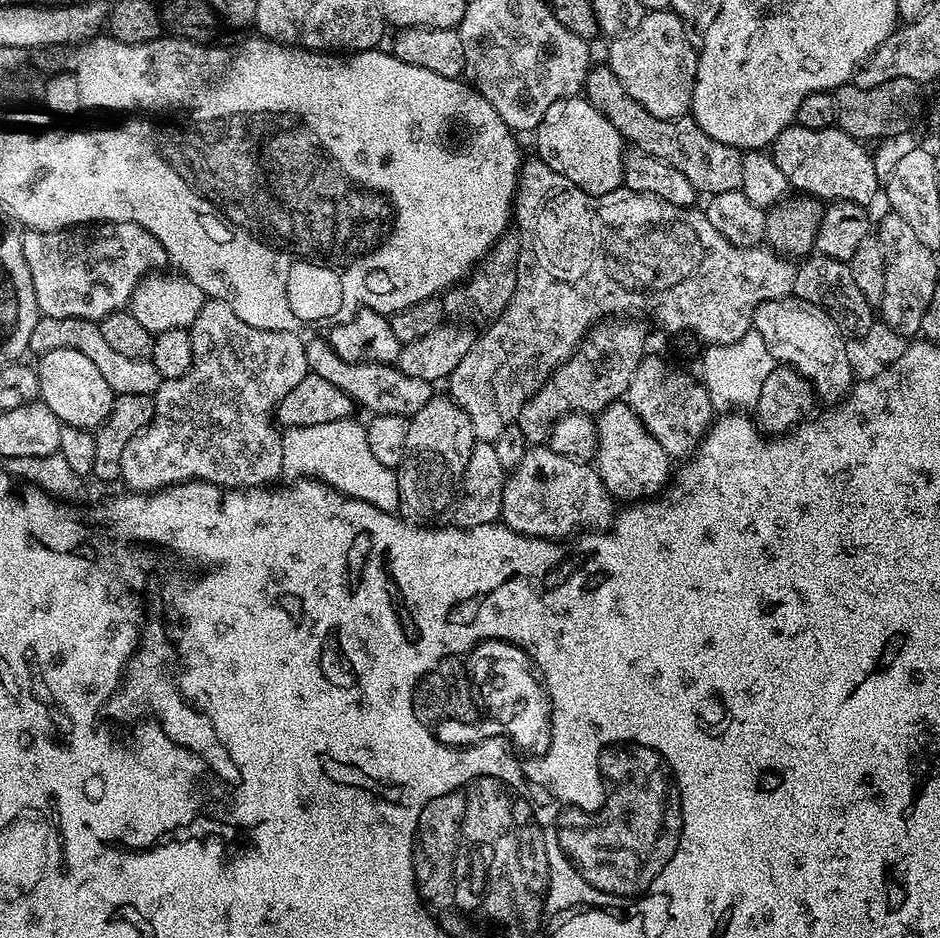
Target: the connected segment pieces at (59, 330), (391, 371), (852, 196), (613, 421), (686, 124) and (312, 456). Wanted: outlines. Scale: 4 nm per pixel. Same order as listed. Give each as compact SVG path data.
M41 316L38 326L34 326L34 331L30 334L28 352L33 357L39 358L50 350L78 350L90 362L94 362L94 367L102 373L102 378L110 386L110 390L116 395L122 394L146 394L153 397L158 390L161 379L158 374L158 366L154 366L152 359L139 360L138 358L126 358L118 354L118 350L106 343L106 338L102 334L99 323L95 320L83 320L82 318L50 318Z
M327 339L308 340L304 345L306 350L306 362L308 363L309 373L318 378L326 378L326 382L334 382L334 386L338 386L341 390L352 397L356 401L369 408L369 413L381 416L382 414L398 414L411 418L414 414L418 414L418 410L422 410L422 406L426 406L426 402L430 402L434 395L433 385L422 378L412 378L406 373L401 372L395 366L387 364L351 364L342 358L338 358L338 354L334 354L334 350L328 345Z
M791 123L770 145L773 162L786 174L789 185L799 193L831 202L849 200L871 205L876 191L881 191L882 178L875 172L873 153L861 141L835 126L826 130L806 130L806 126Z
M623 399L606 406L595 417L596 454L594 467L616 502L639 502L664 491L670 480L666 450L648 432L638 414Z
M606 66L589 67L588 76L584 79L582 89L583 95L597 108L600 113L608 119L610 126L618 130L618 134L624 139L635 151L645 152L678 170L681 174L686 174L690 186L694 186L697 193L713 196L723 192L738 192L742 186L742 152L741 149L726 146L726 142L718 142L718 138L710 138L702 126L698 126L696 121L691 118L681 118L678 120L663 120L654 118L654 114L647 112L641 104L634 102L630 94L626 94L626 86L618 82L618 78Z
M356 418L322 422L322 426L296 426L283 433L282 473L292 480L321 480L344 496L370 502L384 512L395 513L400 506L398 482L393 469L382 466L370 454L368 430Z

